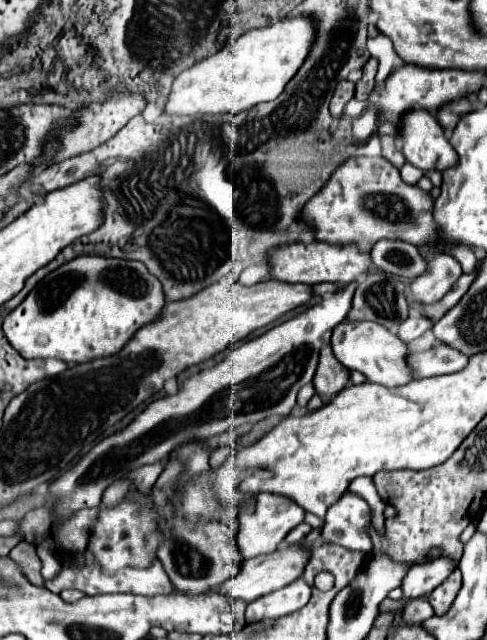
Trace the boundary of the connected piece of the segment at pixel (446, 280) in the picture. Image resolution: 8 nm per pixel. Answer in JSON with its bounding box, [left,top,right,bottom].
[410,254,462,304]

